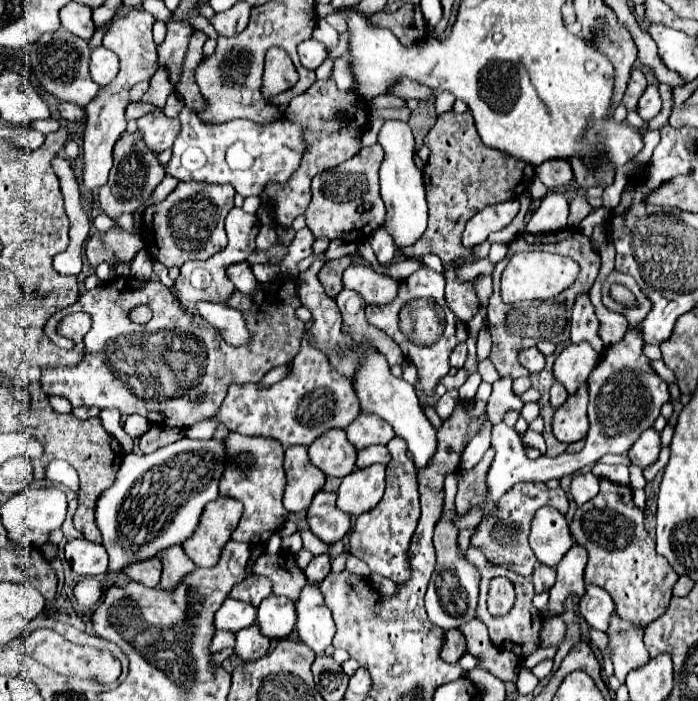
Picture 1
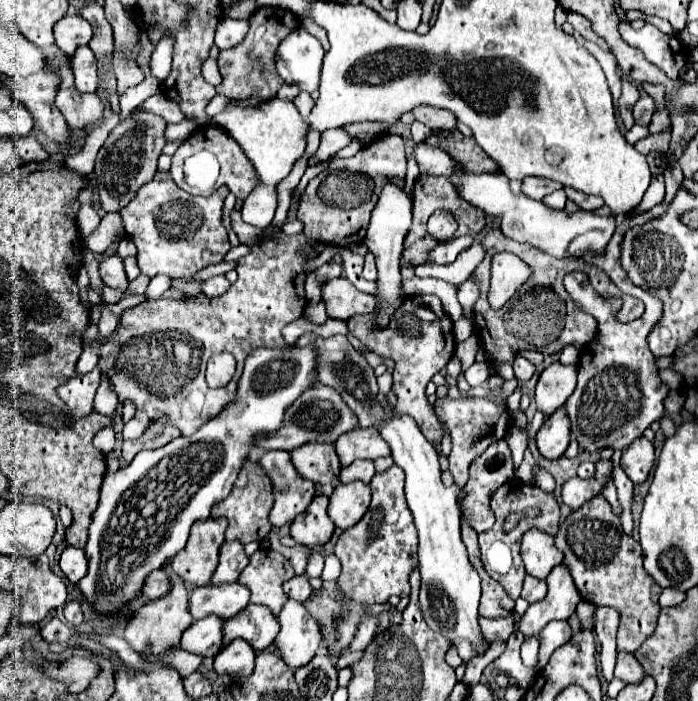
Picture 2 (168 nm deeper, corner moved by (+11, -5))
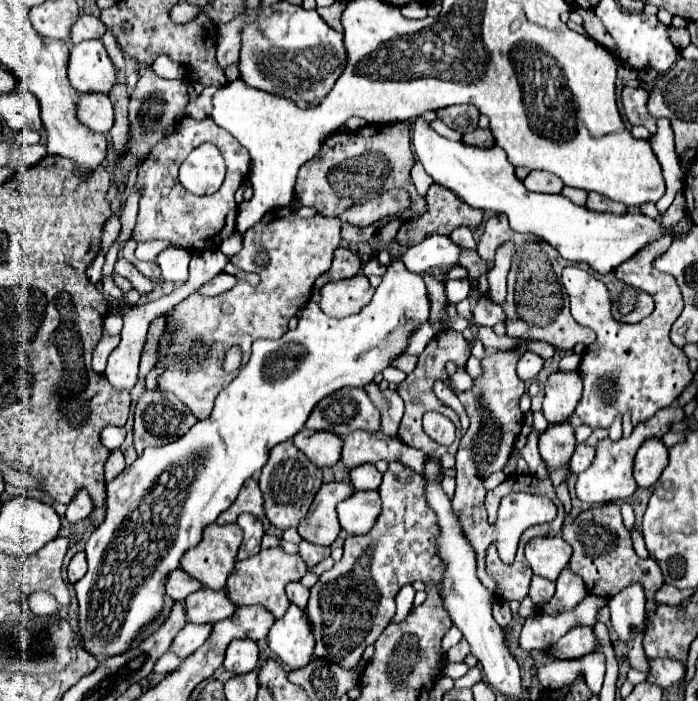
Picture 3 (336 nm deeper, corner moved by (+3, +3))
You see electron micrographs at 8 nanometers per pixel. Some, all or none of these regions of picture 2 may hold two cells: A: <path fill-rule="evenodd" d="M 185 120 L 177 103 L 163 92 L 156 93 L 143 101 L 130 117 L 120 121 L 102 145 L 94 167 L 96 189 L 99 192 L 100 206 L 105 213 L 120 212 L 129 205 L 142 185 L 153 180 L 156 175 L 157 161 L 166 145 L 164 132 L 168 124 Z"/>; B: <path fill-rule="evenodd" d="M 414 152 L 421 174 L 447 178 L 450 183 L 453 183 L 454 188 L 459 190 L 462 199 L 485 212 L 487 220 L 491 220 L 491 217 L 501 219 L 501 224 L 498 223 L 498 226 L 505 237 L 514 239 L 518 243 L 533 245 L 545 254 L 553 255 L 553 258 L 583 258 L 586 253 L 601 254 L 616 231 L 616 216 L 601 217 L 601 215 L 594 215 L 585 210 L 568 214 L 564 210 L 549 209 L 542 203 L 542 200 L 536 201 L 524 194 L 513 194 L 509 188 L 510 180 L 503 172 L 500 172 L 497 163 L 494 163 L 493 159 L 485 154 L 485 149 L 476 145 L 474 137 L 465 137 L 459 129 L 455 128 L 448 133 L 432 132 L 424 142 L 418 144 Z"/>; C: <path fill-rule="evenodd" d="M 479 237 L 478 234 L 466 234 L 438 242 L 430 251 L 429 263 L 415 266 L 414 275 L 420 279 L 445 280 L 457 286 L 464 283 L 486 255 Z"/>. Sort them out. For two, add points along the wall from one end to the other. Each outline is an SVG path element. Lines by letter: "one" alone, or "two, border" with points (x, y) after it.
A: two, border (136, 110), (145, 110), (156, 114), (168, 123)
B: two, border (423, 142), (444, 150), (467, 173), (499, 172)
C: two, border (478, 240), (476, 239), (465, 248), (450, 263), (429, 263)

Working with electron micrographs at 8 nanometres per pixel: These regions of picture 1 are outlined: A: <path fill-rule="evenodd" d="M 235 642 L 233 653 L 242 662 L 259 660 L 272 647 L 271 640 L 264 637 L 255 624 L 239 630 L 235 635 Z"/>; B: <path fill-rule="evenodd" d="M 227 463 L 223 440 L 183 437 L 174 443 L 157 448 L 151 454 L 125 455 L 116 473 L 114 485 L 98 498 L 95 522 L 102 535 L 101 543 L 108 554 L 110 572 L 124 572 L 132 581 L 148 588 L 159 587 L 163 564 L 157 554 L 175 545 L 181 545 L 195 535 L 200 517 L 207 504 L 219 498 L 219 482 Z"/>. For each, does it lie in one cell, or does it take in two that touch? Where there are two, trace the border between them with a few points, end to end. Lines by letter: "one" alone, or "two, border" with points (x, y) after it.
A: one
B: two, border (156, 557), (135, 561), (129, 564), (123, 571)

